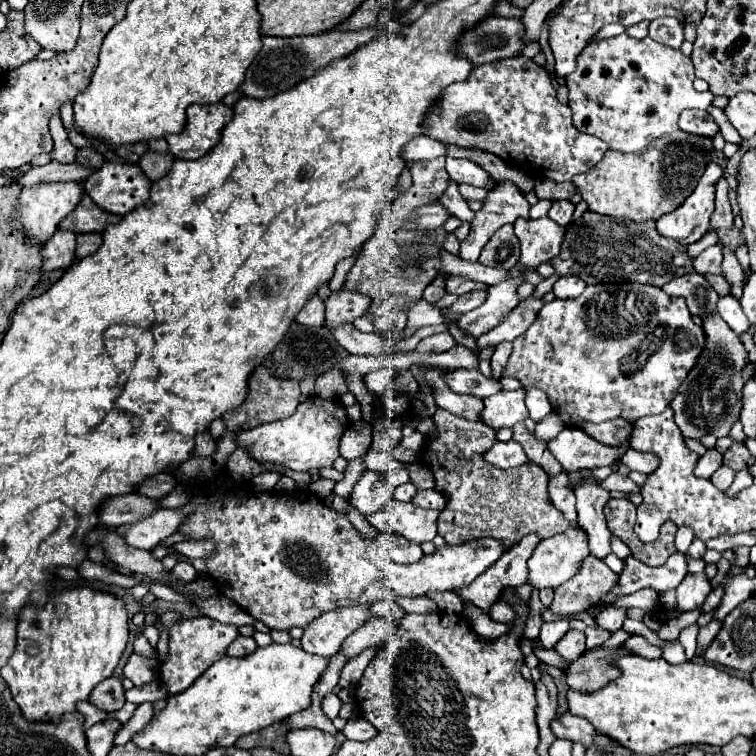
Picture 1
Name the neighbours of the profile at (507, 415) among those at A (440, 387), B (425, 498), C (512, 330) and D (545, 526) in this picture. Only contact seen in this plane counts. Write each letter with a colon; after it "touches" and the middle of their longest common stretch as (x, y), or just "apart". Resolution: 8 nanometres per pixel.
A: touches (482, 410)
B: apart
C: apart
D: touches (488, 425)

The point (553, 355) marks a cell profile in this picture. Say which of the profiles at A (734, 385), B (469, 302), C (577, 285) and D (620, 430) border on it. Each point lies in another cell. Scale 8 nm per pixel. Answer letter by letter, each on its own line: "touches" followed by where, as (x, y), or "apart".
A: touches (691, 369)
B: apart
C: touches (573, 297)
D: touches (607, 421)

